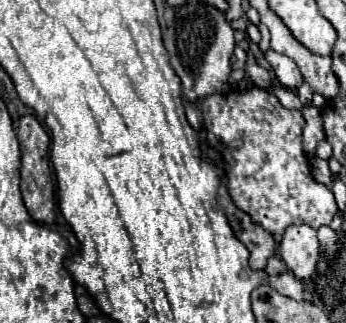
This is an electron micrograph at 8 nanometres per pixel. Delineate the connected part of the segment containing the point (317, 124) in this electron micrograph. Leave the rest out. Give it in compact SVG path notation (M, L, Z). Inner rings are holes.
M297 106L305 118L305 130L303 130L303 150L307 152L307 156L315 156L315 146L325 138L325 130L323 130L323 118L321 118L321 110L311 106Z

